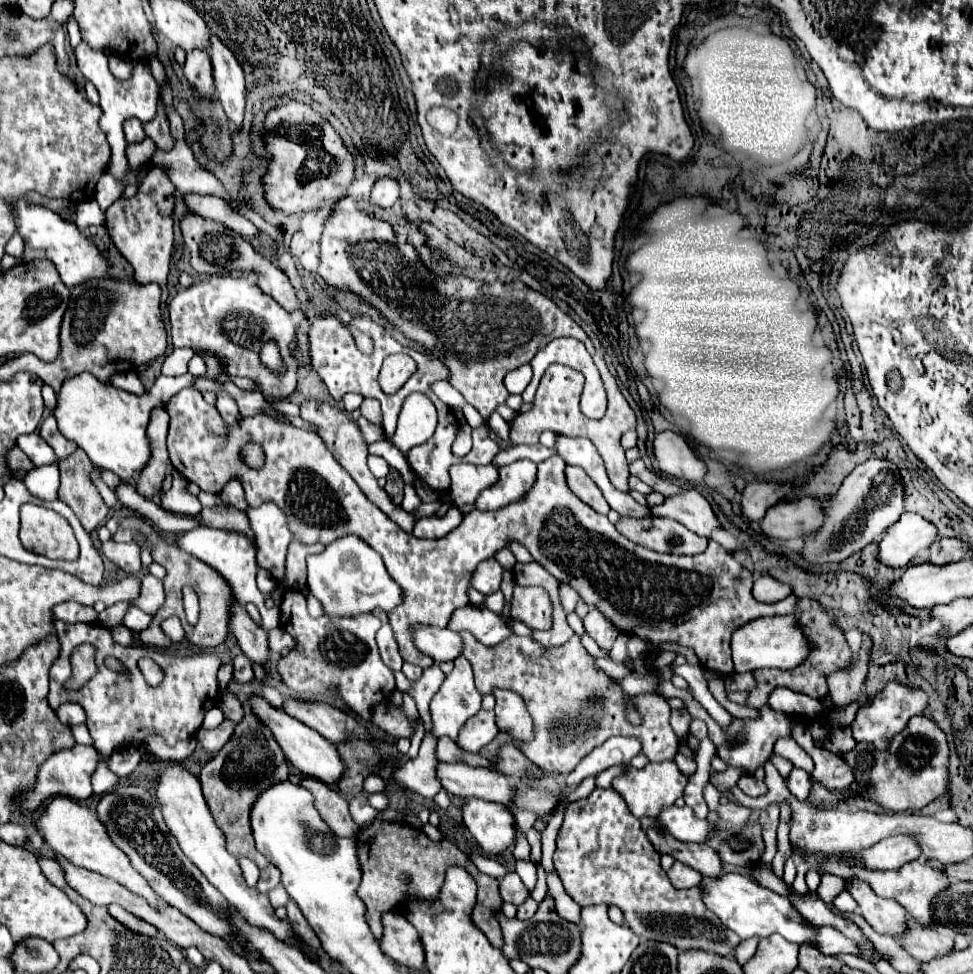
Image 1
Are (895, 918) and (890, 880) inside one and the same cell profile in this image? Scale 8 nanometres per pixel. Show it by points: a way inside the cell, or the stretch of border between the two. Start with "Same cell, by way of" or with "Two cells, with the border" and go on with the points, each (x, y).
Two cells, with the border (845, 880), (856, 876), (867, 881), (876, 895), (895, 899), (907, 912)

